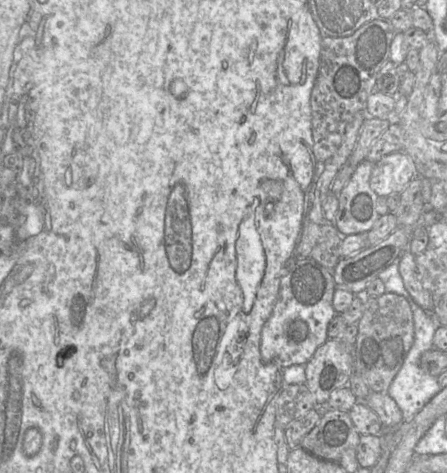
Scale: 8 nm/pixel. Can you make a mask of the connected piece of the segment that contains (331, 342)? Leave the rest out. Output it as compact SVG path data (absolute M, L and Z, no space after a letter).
M327 339L305 364L306 383L316 405L325 404L332 391L347 386L351 353L341 339Z

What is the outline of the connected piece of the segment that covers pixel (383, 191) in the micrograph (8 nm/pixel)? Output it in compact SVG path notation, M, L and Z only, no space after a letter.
M397 151L374 164L369 184L379 197L387 197L391 193L401 193L416 174L412 158L404 151Z

